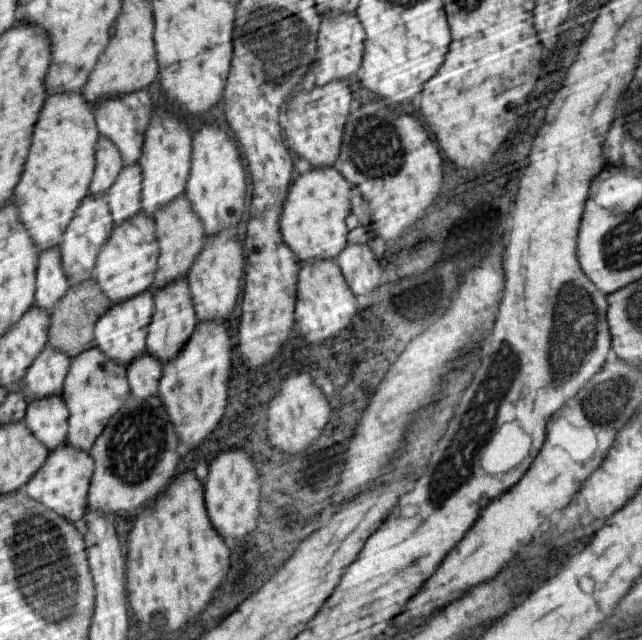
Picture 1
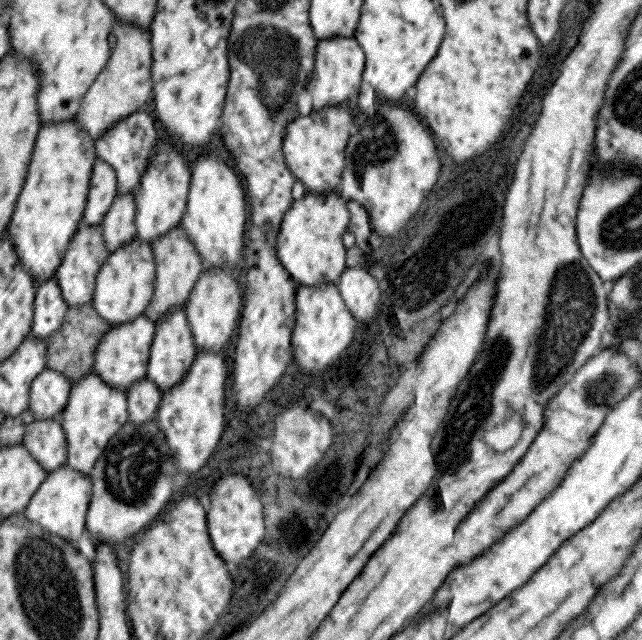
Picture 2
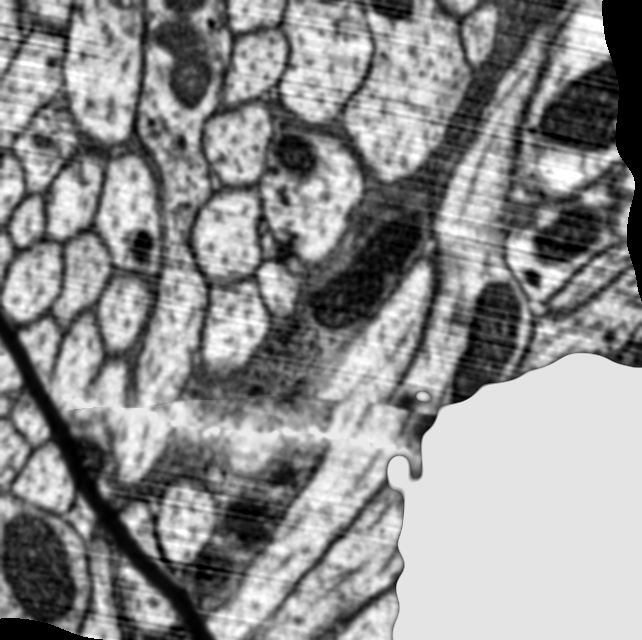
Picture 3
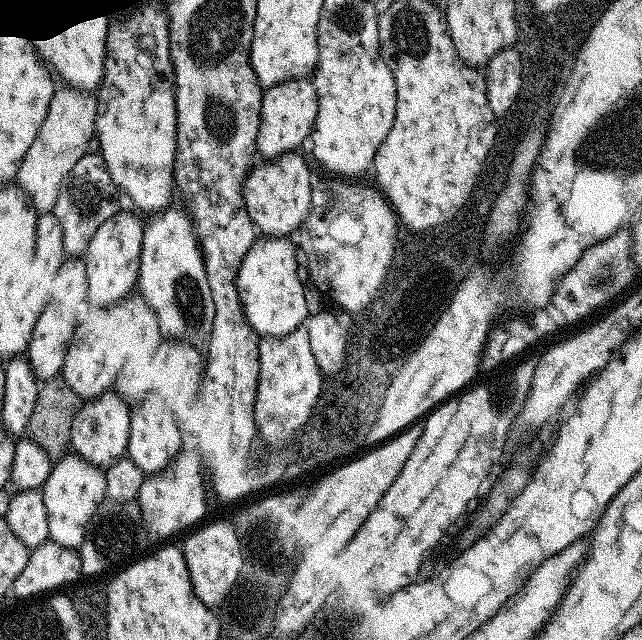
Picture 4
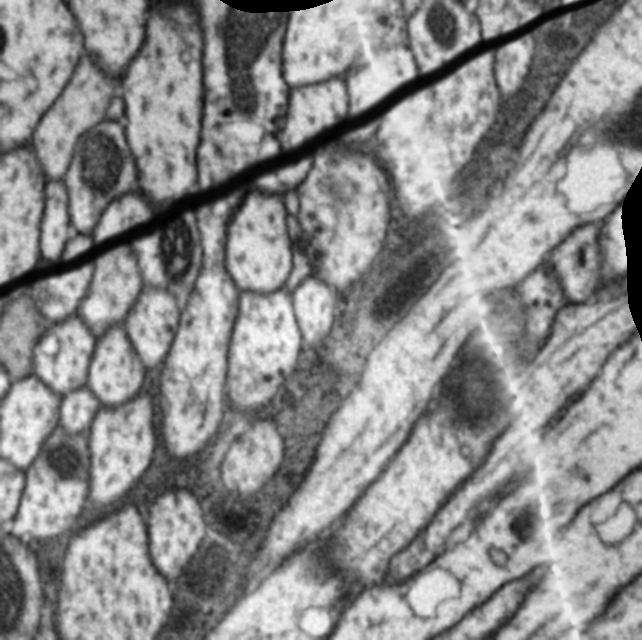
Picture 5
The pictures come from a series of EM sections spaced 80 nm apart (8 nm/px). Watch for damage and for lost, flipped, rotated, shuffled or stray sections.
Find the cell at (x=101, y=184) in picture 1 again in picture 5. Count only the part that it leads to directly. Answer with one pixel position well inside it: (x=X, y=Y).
(x=54, y=229)

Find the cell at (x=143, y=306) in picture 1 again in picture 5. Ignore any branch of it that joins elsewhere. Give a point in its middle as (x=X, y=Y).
(x=61, y=359)

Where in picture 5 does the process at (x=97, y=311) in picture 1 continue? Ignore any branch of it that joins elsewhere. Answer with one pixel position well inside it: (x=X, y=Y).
(x=20, y=324)

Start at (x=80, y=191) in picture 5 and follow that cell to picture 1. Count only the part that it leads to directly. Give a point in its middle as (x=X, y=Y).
(x=122, y=120)

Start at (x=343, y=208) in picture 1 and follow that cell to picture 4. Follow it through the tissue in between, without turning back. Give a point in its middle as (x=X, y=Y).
(x=272, y=300)

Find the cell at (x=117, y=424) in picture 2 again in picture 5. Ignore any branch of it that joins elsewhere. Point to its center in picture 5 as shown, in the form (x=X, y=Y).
(x=30, y=410)

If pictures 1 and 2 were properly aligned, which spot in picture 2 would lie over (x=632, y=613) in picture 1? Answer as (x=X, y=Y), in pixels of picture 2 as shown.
(x=630, y=597)

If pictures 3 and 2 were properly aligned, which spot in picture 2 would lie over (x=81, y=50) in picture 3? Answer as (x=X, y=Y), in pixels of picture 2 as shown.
(x=163, y=64)

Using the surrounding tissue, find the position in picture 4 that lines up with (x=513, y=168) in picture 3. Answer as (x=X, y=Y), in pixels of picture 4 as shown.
(x=548, y=202)

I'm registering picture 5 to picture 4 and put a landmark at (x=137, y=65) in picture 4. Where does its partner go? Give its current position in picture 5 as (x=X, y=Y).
(x=172, y=33)

